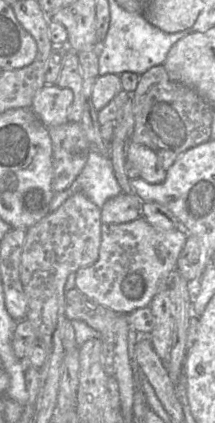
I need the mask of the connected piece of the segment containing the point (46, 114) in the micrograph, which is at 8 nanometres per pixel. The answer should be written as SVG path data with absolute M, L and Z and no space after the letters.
M46 85L33 97L30 109L47 127L55 127L67 122L68 108L74 94L70 89Z

